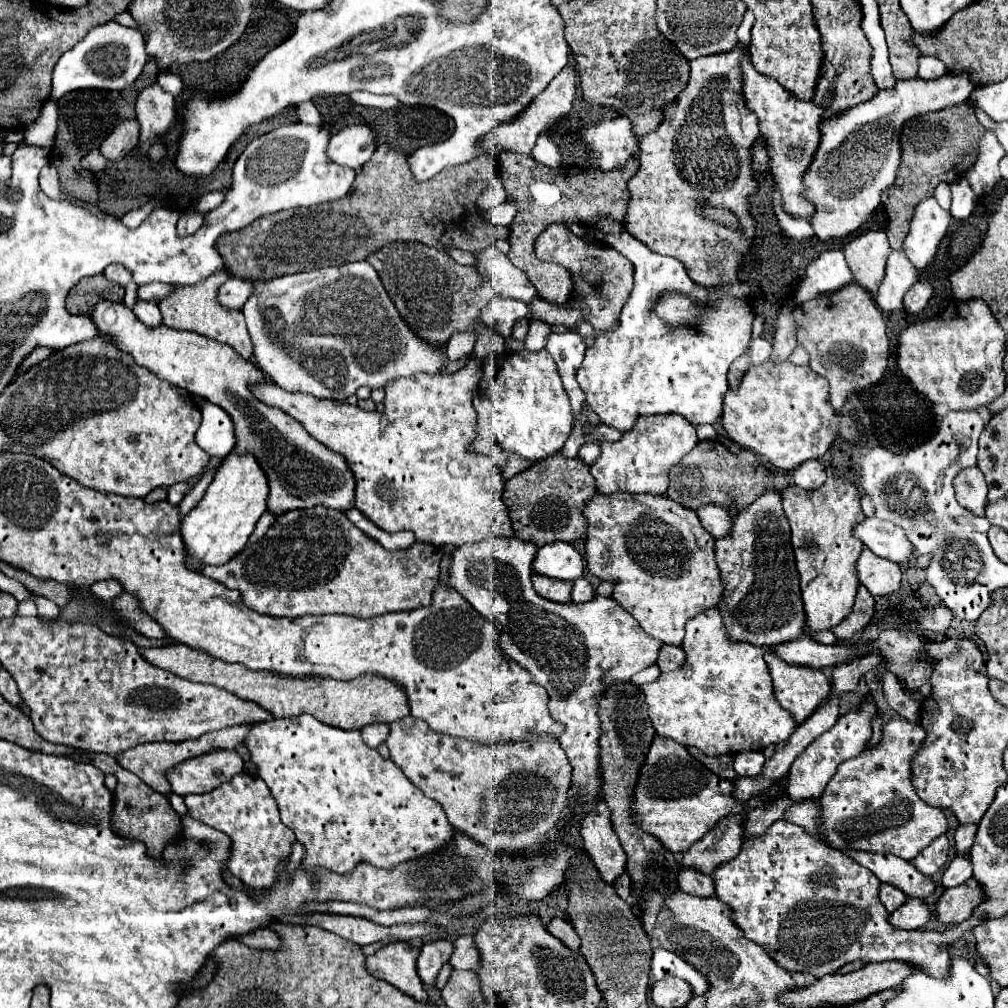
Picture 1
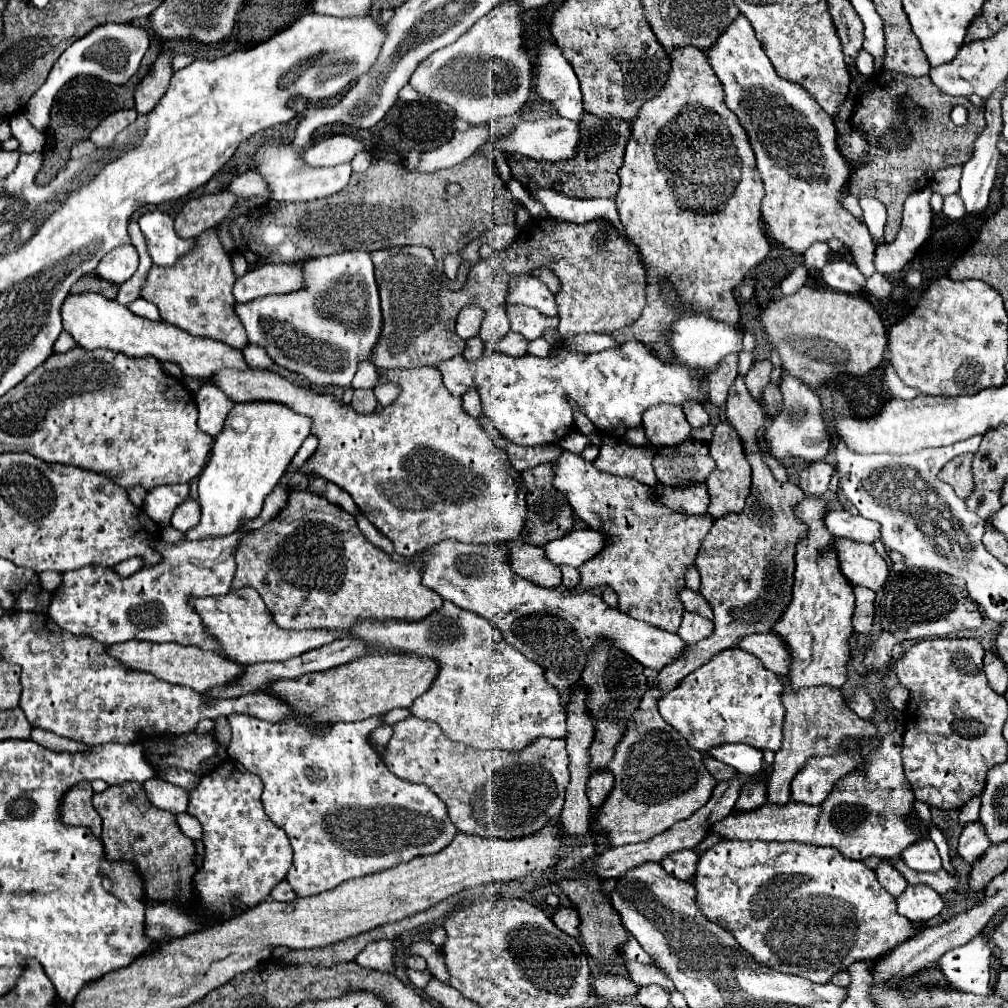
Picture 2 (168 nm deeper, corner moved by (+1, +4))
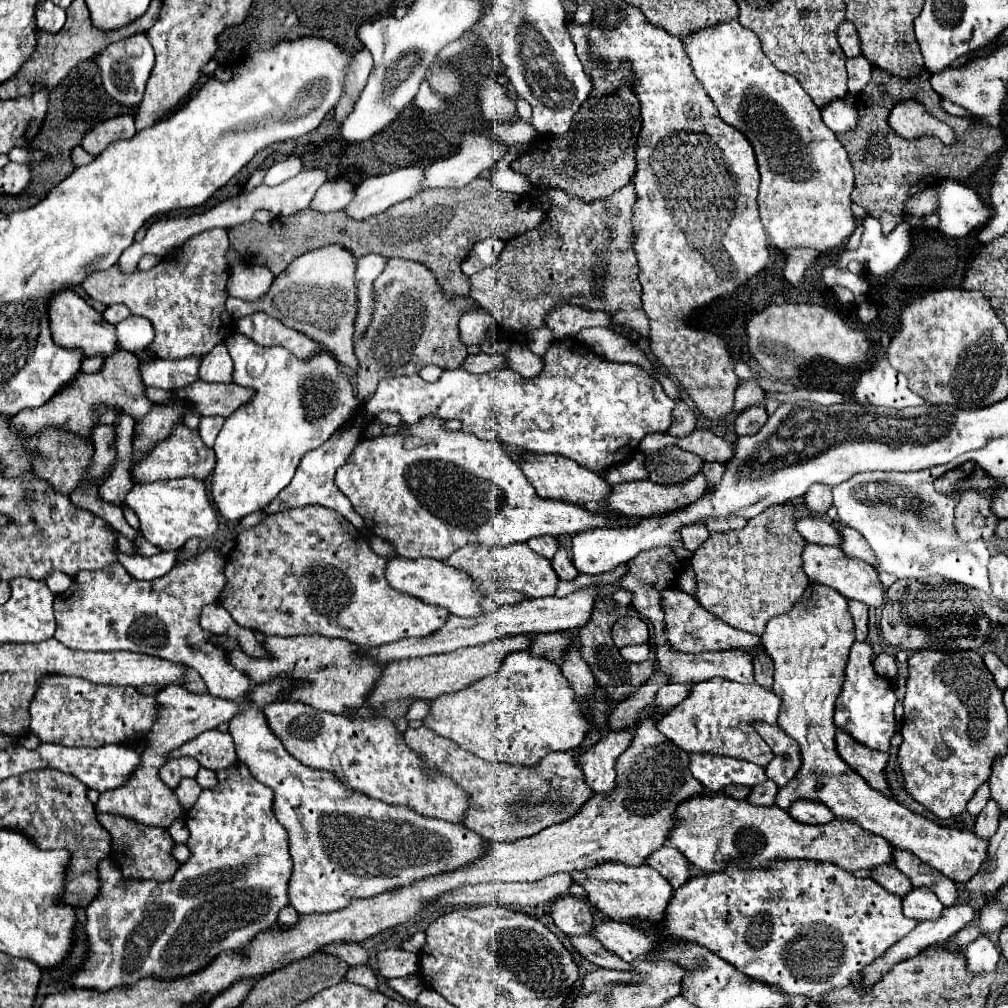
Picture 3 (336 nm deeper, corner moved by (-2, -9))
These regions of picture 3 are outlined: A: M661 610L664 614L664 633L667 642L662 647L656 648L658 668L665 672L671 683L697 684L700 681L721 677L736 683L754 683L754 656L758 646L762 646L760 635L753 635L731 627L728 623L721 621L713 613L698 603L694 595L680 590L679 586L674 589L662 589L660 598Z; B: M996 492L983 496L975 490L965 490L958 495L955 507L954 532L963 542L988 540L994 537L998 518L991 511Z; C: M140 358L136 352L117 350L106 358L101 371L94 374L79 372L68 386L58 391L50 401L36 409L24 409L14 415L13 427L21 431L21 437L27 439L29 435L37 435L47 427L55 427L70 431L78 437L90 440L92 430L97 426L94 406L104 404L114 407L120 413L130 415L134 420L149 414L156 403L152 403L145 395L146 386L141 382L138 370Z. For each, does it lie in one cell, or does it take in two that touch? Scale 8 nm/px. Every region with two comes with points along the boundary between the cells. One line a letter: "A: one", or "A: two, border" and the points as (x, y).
A: two, border (667, 644), (674, 650), (690, 653), (742, 648), (754, 654)
B: one
C: one

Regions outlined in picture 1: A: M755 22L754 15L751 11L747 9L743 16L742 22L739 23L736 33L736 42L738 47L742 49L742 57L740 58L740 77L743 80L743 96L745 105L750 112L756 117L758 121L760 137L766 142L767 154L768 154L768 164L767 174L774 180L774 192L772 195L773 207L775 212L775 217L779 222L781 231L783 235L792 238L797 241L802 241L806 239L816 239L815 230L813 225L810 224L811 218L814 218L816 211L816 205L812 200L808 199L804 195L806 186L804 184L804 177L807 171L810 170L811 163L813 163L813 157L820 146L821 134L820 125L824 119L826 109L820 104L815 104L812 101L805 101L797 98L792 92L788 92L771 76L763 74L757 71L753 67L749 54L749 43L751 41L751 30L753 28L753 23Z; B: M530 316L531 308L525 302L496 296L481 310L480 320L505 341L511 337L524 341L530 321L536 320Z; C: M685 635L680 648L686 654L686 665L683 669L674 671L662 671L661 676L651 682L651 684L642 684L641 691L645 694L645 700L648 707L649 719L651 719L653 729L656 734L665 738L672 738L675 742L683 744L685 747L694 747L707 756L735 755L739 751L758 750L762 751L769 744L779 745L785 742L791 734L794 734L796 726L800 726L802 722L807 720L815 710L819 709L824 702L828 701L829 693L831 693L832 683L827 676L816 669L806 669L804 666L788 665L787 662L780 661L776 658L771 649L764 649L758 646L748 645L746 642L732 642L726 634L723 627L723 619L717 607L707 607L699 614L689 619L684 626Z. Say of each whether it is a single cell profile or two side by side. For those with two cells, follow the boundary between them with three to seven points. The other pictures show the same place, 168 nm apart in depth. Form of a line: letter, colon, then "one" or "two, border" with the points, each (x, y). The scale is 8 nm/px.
A: two, border (775, 188), (779, 192), (779, 204), (782, 209), (789, 216), (809, 222)
B: two, border (530, 320), (524, 317), (519, 319), (512, 326), (512, 336)
C: two, border (765, 649), (763, 658), (772, 681), (773, 693), (778, 703), (789, 714), (796, 725)

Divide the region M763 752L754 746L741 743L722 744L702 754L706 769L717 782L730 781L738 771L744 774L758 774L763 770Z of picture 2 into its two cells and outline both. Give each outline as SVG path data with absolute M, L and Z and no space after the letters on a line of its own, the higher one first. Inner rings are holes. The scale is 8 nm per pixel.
M741 743L722 744L722 746L711 748L707 753L707 756L724 762L739 773L752 775L763 770L762 755L763 752L760 749L754 749L754 746Z
M702 754L702 759L704 766L717 782L730 781L737 772L737 770L731 769L731 766L727 766L724 762L719 762L716 758L709 757L707 754Z

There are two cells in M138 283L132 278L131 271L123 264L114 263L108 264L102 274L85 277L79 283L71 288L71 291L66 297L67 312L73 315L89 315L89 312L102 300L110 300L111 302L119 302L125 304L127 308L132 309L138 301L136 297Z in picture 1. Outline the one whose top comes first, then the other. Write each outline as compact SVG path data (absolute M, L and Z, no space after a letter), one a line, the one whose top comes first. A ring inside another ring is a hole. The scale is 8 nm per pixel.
M119 263L108 264L103 271L102 276L107 278L108 281L119 284L119 286L124 288L122 304L125 304L127 308L132 309L138 301L138 298L136 297L138 283L132 278L131 271L128 270L128 267Z
M102 274L95 276L85 277L80 280L79 283L75 283L75 286L71 288L71 291L66 297L66 309L67 312L73 315L89 315L89 312L97 304L97 302L102 300L110 300L111 302L123 303L124 288L119 286L119 284L114 284L104 278Z

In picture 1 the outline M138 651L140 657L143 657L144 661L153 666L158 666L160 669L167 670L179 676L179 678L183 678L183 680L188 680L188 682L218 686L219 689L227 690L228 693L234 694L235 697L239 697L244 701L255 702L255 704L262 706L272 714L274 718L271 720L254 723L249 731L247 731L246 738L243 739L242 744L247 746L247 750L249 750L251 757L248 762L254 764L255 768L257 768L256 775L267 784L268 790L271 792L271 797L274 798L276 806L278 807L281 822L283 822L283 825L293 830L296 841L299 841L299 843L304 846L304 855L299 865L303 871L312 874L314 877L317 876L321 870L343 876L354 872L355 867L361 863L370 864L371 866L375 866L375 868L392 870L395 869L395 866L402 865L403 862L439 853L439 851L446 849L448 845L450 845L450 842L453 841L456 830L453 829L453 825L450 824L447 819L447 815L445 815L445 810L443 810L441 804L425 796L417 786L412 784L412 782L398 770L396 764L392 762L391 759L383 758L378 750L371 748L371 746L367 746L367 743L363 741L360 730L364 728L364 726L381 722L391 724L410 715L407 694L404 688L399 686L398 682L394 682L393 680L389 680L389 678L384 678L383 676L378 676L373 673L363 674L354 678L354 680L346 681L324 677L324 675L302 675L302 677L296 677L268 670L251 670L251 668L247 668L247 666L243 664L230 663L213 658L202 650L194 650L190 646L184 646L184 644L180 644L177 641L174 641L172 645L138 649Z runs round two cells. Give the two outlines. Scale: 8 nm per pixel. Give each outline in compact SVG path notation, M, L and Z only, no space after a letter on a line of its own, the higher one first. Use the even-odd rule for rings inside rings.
M177 641L172 645L138 649L144 661L167 670L188 682L218 686L244 701L255 702L275 718L289 718L311 714L319 722L343 730L361 730L364 726L384 722L391 724L410 715L404 688L398 682L378 676L363 674L354 680L336 680L324 675L296 677L268 670L251 670L243 664L213 658L202 650L194 650Z
M300 714L300 716L292 716L289 718L272 718L266 722L254 723L247 731L246 738L243 739L243 745L247 746L251 757L249 761L255 765L256 775L267 784L271 797L274 798L276 806L280 814L283 825L289 827L295 833L296 841L299 841L304 846L304 855L300 863L301 869L312 876L317 876L321 870L329 871L331 873L343 876L349 875L355 871L355 867L361 863L367 863L375 868L384 870L395 869L395 866L402 865L403 862L411 861L413 859L420 859L439 853L439 851L446 849L450 842L455 837L456 830L450 824L445 815L445 810L441 807L439 802L432 798L425 796L417 786L412 784L401 771L398 770L396 764L391 759L386 759L379 754L379 751L363 741L360 730L343 730L328 726L319 722L317 718L311 714Z

